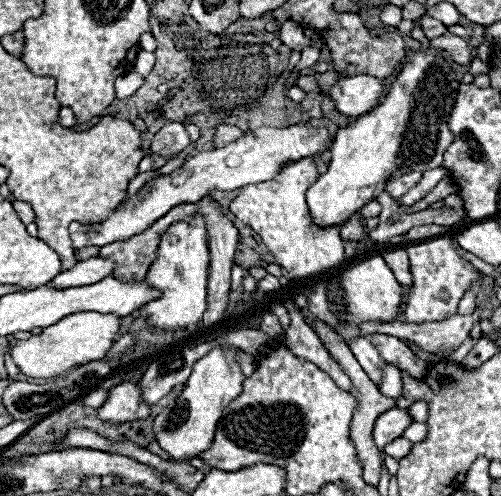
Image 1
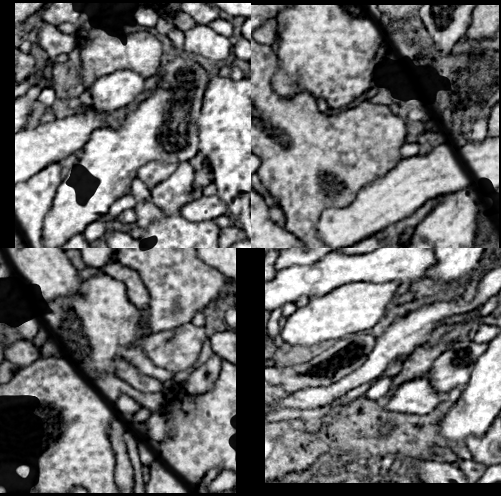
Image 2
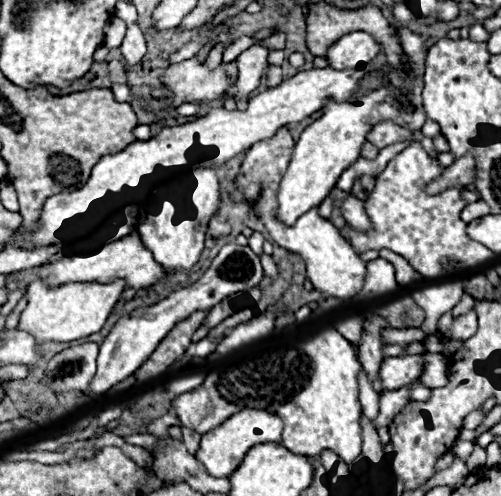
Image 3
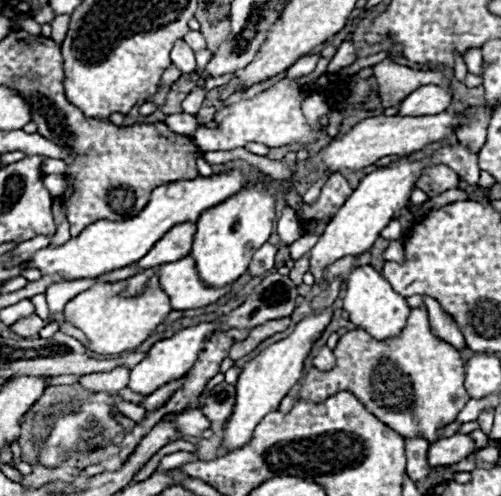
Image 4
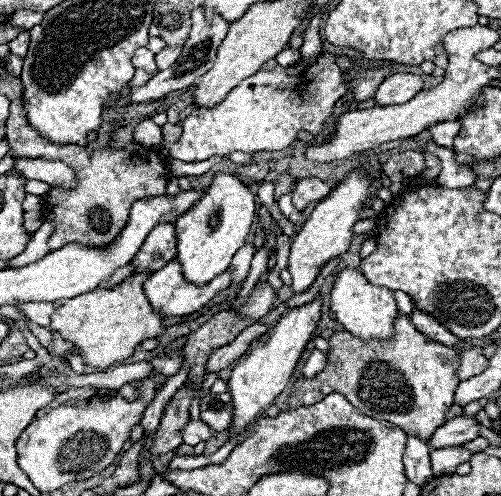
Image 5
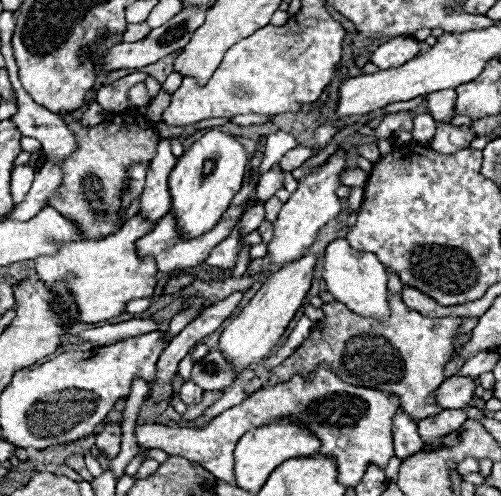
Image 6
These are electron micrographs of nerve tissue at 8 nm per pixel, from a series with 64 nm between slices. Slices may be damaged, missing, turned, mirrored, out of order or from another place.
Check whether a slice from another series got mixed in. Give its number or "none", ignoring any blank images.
none

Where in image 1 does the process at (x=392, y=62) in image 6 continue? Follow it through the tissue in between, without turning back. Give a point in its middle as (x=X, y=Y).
(x=354, y=96)

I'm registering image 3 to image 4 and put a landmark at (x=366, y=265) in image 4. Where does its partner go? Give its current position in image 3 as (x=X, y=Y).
(x=323, y=227)

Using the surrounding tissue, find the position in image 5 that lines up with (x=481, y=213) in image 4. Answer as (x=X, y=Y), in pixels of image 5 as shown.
(x=456, y=198)

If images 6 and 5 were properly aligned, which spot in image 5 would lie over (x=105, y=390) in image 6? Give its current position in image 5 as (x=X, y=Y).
(x=119, y=432)

